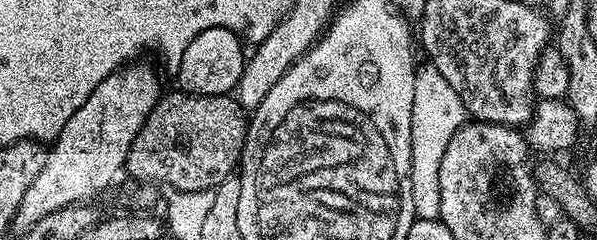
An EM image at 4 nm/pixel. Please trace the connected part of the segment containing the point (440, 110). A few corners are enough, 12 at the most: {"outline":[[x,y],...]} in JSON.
{"outline":[[418,64],[411,107],[411,199],[441,216],[439,167],[466,124],[459,91]]}

